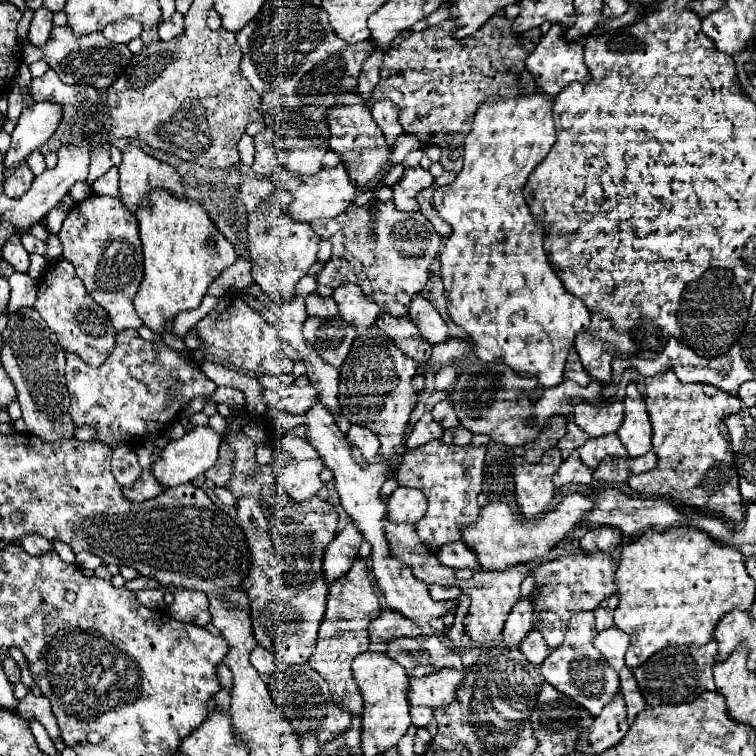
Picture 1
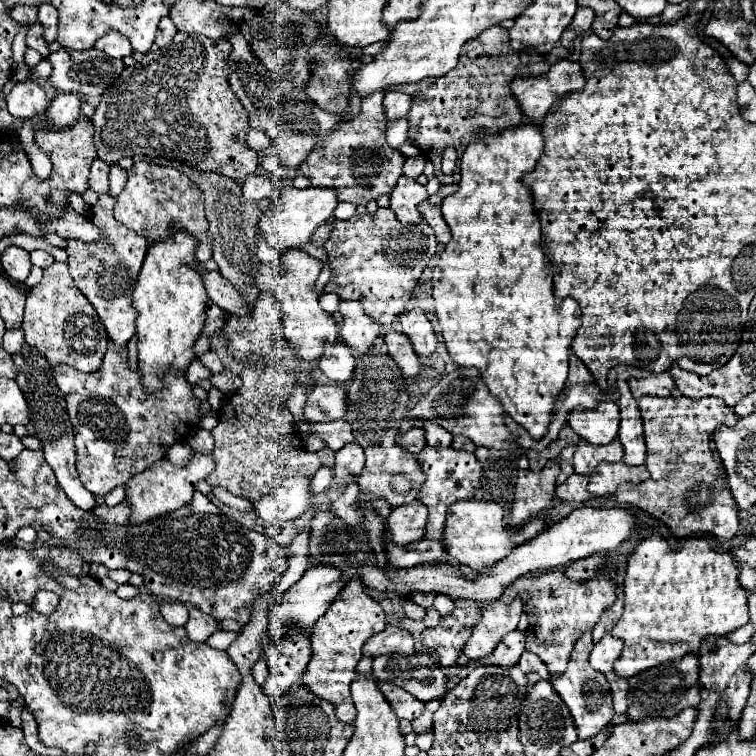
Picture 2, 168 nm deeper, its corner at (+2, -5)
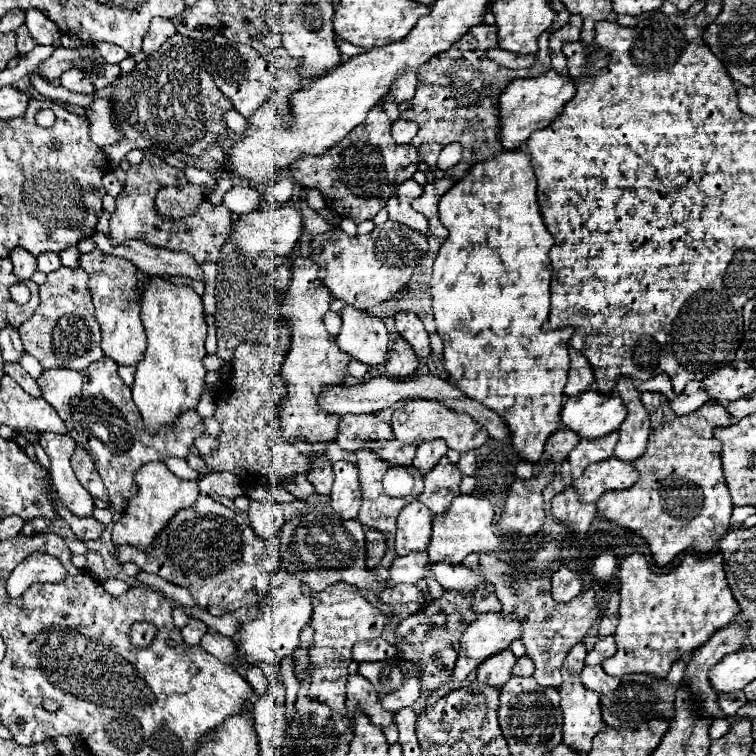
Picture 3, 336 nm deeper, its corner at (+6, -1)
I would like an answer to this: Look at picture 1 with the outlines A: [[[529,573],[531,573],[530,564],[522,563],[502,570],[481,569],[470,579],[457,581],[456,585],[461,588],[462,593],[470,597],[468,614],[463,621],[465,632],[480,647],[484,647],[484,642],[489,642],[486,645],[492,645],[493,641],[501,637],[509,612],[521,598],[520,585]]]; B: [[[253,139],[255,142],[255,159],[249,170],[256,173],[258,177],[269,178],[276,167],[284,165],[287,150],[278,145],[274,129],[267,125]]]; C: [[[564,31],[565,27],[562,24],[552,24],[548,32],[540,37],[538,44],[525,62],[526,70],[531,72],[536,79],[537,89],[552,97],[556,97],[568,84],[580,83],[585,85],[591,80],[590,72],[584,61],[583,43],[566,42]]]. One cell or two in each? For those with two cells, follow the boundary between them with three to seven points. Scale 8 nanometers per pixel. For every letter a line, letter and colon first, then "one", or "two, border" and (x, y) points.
A: one
B: one
C: one

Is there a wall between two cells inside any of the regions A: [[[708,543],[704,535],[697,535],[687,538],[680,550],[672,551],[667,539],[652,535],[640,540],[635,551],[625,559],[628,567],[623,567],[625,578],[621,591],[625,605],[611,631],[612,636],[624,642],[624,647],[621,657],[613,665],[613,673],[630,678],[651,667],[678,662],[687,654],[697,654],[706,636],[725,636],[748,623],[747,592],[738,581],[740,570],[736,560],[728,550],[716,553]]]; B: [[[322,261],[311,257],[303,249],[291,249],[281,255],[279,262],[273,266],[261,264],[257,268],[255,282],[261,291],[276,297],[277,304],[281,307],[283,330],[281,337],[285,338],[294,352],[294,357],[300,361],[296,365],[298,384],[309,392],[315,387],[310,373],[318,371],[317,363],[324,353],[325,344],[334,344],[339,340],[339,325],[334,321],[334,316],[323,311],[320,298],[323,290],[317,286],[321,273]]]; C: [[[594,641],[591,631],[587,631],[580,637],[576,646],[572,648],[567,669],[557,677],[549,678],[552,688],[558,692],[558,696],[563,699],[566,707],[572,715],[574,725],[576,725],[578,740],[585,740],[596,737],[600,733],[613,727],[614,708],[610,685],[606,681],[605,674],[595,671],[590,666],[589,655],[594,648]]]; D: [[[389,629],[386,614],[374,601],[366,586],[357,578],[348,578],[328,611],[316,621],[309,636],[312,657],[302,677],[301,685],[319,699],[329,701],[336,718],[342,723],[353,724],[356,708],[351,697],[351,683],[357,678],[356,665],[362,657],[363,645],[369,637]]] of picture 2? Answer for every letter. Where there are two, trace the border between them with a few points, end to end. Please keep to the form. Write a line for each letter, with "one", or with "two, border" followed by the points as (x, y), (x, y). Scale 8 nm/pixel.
A: one
B: one
C: one
D: one

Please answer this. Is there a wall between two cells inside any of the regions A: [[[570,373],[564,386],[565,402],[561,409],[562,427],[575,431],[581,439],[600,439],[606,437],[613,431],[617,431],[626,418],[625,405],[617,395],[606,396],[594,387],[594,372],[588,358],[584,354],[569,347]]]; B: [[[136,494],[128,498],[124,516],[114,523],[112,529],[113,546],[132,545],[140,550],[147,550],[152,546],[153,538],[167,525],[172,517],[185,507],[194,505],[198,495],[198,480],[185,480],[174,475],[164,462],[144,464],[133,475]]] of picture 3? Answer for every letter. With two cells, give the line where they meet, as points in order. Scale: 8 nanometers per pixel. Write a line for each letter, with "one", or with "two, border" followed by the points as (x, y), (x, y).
A: two, border (593, 387), (579, 392), (566, 397)
B: one

